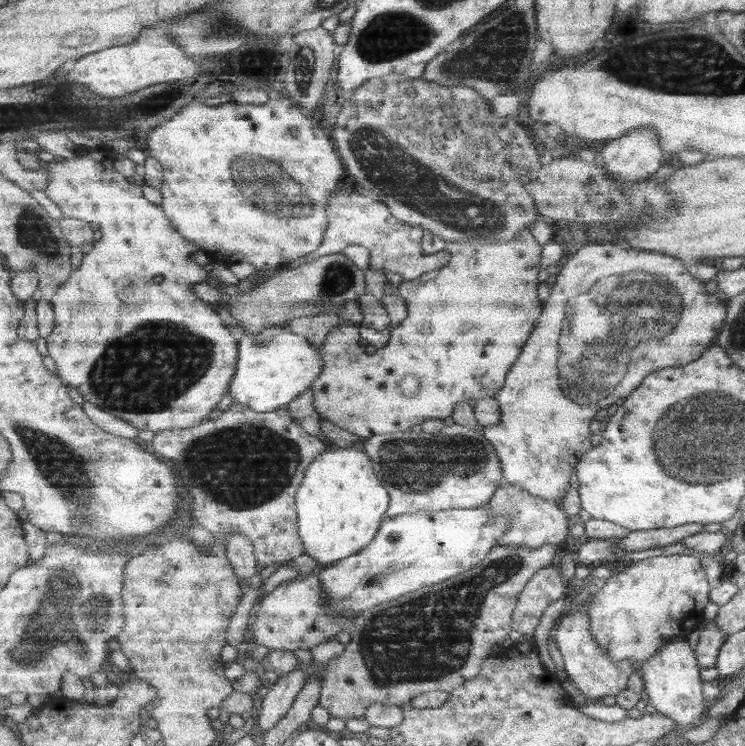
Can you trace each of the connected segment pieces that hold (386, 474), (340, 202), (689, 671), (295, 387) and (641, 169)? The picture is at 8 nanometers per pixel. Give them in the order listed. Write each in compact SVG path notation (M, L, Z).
M454 423L436 434L410 431L381 434L365 440L365 451L373 458L381 481L389 487L391 507L388 518L414 512L442 512L442 510L470 510L489 504L500 487L503 470L495 446L482 430Z
M347 190L346 192L339 192L336 195L333 194L331 202L329 202L329 215L329 229L325 236L325 244L317 252L311 254L311 256L299 258L299 260L293 262L291 267L298 268L300 265L314 262L324 256L343 253L348 246L355 244L368 247L373 251L372 266L374 269L382 272L382 274L399 273L404 280L409 281L416 280L422 275L434 272L435 270L440 270L450 262L450 253L448 251L442 251L433 255L426 255L424 253L423 242L425 241L427 230L423 226L412 226L410 223L404 222L402 219L394 216L393 211L385 202L374 200L370 194L365 194L362 190L360 192L358 190L354 190L354 192Z
M678 635L671 638L654 658L648 658L637 666L637 671L644 681L643 690L648 694L649 702L656 710L671 718L678 726L694 725L704 720L709 703L702 695L703 680L700 679L700 668L694 658L694 652L688 644L687 638Z
M270 328L260 334L239 336L241 362L230 394L238 403L247 404L258 412L274 412L287 408L313 388L325 372L325 356L309 338L288 328Z
M650 127L630 130L602 148L601 164L610 174L627 181L646 179L668 159Z

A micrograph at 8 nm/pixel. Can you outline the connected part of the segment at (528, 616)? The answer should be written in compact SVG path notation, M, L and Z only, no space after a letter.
M547 567L536 571L518 596L514 609L514 629L528 637L533 635L546 606L563 598L565 589L566 582L559 570Z

